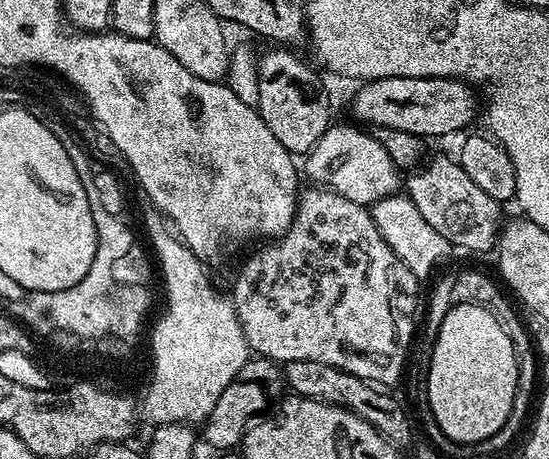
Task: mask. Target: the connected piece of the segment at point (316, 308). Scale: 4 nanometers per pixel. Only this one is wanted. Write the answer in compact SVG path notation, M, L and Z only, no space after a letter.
M325 187L303 188L298 194L298 206L294 212L292 223L288 231L281 237L263 244L259 253L254 253L242 265L238 278L234 281L234 293L232 300L235 311L238 313L240 327L243 329L244 339L249 348L259 353L262 357L271 357L274 361L285 363L287 361L299 361L300 359L312 359L312 363L328 363L328 367L336 367L340 371L348 371L360 379L379 387L391 387L402 377L402 368L406 365L406 348L414 337L414 312L418 309L418 285L420 278L415 273L408 271L408 267L388 247L384 235L374 222L373 212L365 205L352 203L344 195L335 193L333 189Z

